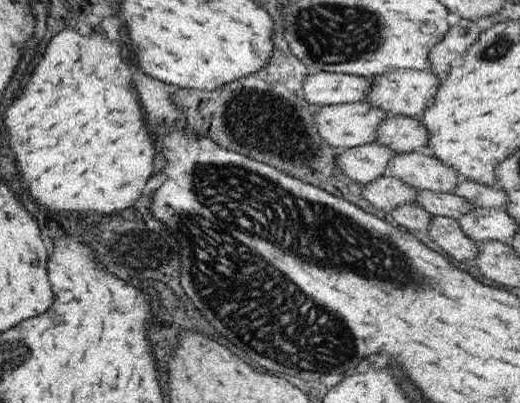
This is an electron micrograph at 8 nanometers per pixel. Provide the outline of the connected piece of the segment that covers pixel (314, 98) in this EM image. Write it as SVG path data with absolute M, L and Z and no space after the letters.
M316 72L305 75L302 91L305 101L316 107L360 102L367 97L373 81L369 76Z

